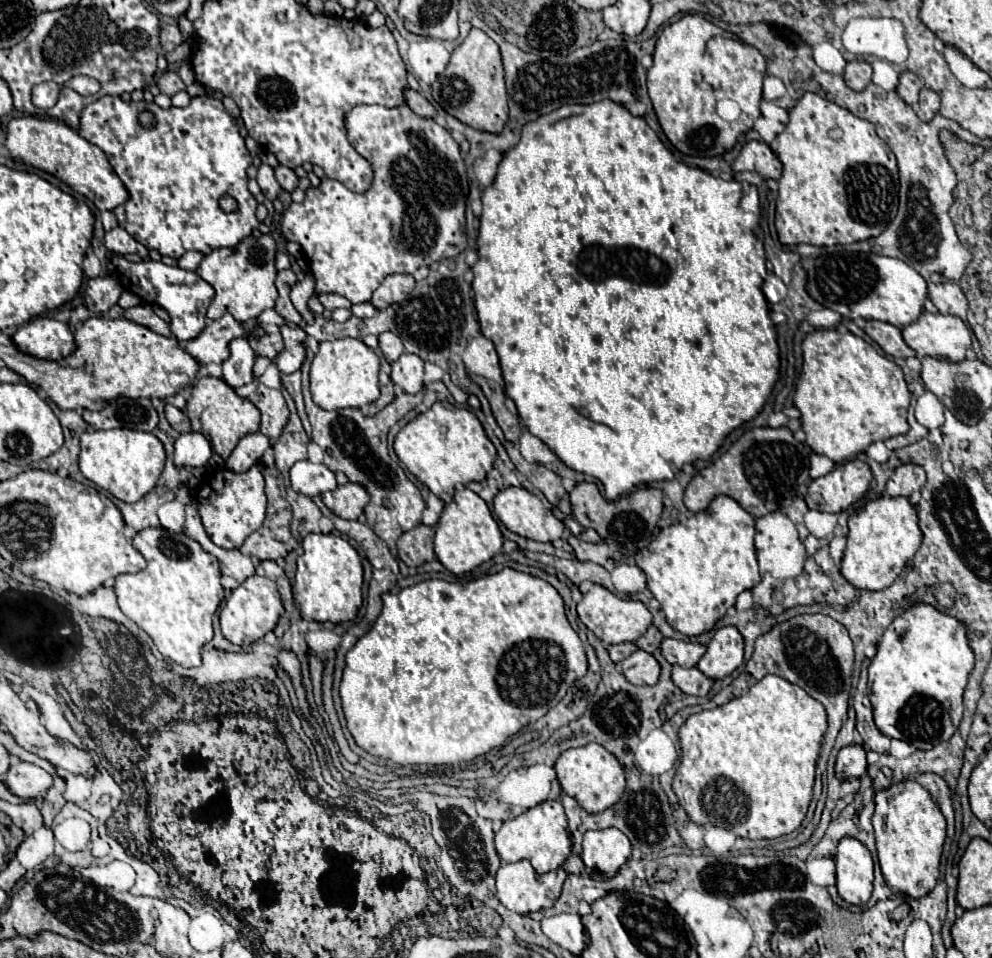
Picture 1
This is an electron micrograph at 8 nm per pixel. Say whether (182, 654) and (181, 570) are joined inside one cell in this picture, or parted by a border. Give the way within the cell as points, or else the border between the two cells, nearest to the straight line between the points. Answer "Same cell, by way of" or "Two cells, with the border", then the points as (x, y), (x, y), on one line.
Same cell, by way of (172, 621), (173, 596), (173, 581)

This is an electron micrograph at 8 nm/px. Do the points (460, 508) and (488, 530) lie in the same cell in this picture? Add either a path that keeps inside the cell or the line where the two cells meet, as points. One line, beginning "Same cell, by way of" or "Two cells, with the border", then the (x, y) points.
Same cell, by way of (480, 516)

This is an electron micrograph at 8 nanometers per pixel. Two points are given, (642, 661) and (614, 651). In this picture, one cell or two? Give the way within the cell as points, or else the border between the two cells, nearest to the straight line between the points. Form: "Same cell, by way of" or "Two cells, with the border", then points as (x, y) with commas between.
Two cells, with the border (619, 666), (620, 663), (623, 660), (625, 660), (625, 658), (628, 658), (631, 654), (634, 654), (635, 652), (637, 652), (637, 650), (640, 650)

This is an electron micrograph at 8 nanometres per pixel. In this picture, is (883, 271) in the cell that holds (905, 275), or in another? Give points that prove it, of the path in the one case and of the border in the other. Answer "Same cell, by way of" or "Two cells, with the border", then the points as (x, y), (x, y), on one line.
Same cell, by way of (894, 275)

